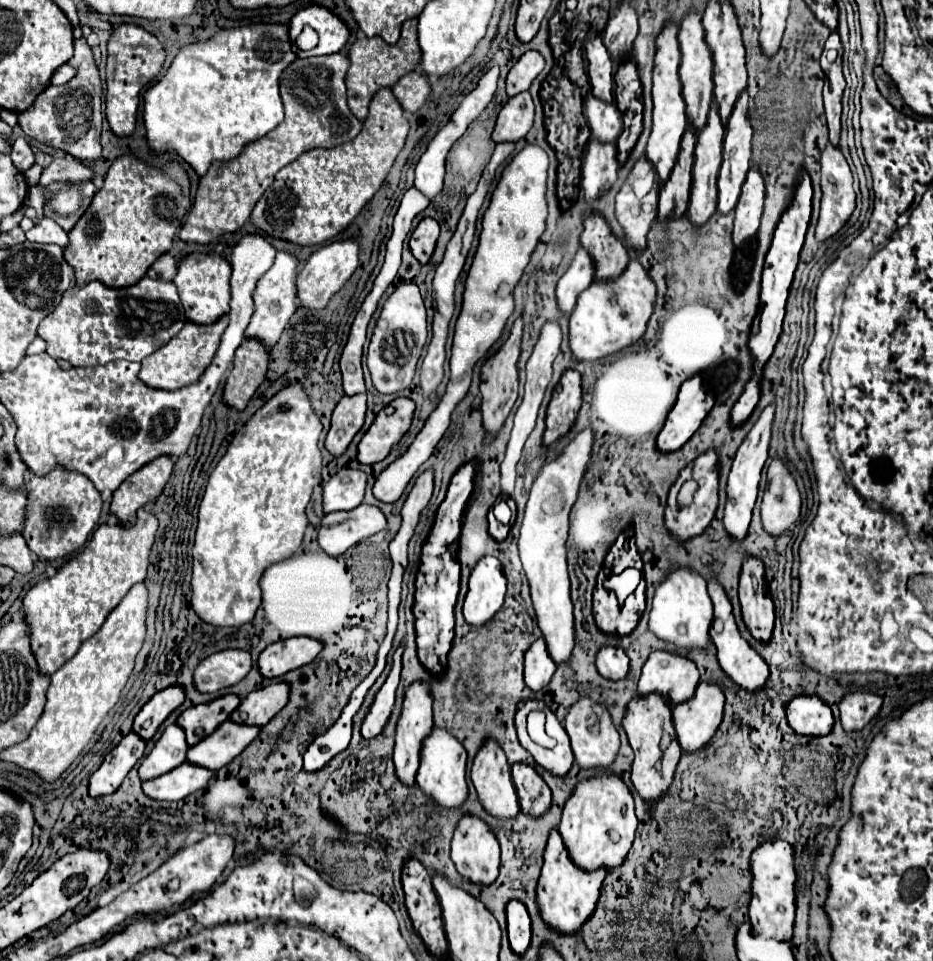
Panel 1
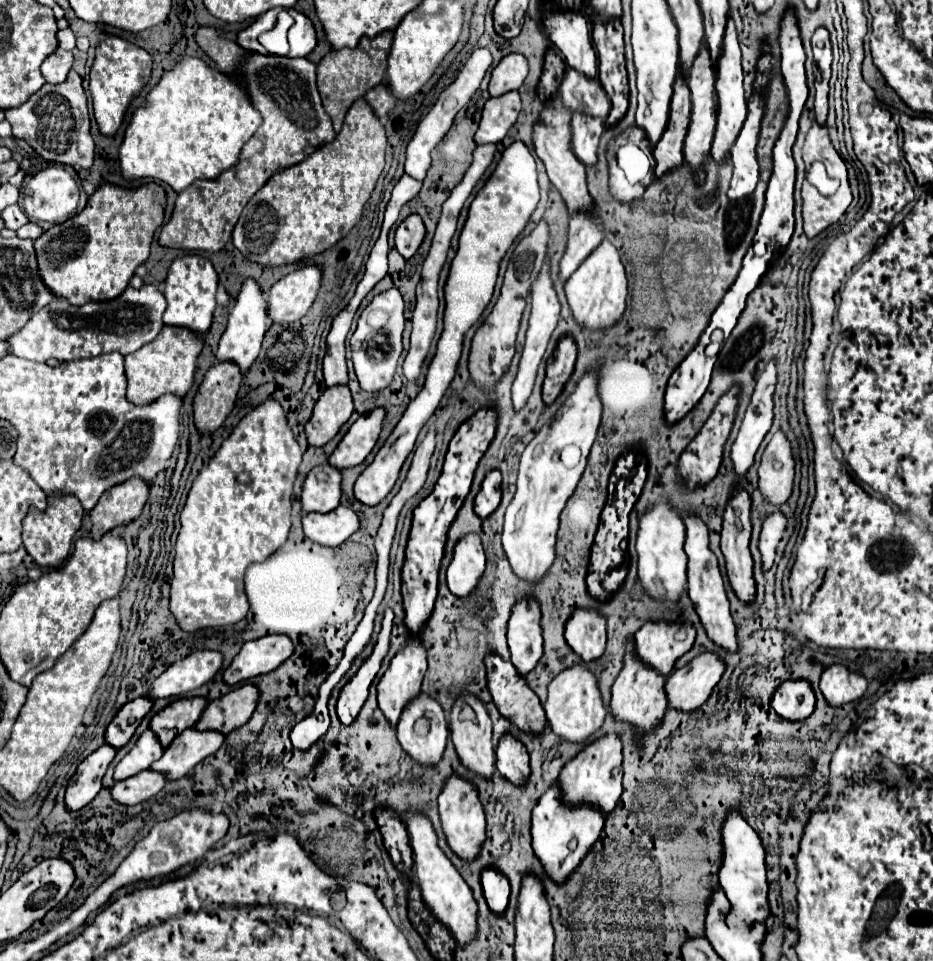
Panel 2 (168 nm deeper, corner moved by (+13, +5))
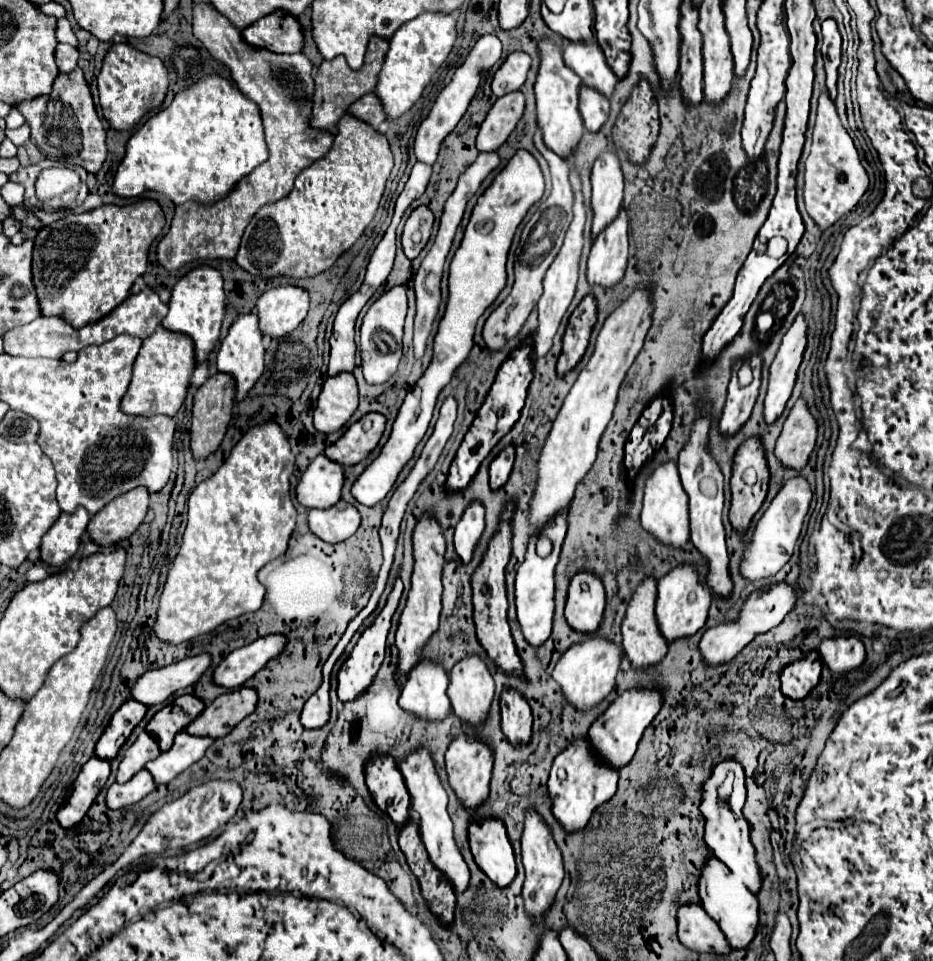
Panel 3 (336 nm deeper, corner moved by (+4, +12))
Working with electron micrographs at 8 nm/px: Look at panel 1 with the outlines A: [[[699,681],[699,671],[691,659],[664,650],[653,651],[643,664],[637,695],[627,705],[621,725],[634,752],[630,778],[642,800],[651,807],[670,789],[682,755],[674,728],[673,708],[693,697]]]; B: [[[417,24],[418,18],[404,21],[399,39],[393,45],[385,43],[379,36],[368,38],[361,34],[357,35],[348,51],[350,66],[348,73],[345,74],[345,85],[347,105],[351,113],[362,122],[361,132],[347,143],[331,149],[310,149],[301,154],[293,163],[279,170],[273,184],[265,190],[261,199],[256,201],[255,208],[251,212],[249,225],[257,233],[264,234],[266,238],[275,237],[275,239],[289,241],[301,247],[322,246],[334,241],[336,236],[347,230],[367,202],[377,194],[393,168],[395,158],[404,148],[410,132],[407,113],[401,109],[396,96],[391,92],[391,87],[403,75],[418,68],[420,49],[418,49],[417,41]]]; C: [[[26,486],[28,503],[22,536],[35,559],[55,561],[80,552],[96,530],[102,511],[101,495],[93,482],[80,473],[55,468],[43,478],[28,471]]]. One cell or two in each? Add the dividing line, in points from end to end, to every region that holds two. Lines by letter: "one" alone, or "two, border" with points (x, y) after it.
A: two, border (637, 695), (657, 693), (673, 706)
B: two, border (390, 88), (383, 86), (370, 99), (363, 122)
C: one

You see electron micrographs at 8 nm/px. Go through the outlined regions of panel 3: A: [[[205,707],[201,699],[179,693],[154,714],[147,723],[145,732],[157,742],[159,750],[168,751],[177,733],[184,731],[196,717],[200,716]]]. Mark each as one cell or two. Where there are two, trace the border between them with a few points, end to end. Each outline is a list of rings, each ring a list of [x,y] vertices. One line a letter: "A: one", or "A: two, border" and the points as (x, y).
A: one

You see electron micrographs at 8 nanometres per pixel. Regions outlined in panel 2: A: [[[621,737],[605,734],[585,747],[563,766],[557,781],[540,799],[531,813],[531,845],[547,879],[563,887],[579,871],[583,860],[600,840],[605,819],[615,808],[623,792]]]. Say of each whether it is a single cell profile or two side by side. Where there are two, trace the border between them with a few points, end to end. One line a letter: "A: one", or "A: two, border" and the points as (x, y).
A: two, border (556, 782), (559, 789), (559, 798), (565, 804), (593, 807), (605, 818)

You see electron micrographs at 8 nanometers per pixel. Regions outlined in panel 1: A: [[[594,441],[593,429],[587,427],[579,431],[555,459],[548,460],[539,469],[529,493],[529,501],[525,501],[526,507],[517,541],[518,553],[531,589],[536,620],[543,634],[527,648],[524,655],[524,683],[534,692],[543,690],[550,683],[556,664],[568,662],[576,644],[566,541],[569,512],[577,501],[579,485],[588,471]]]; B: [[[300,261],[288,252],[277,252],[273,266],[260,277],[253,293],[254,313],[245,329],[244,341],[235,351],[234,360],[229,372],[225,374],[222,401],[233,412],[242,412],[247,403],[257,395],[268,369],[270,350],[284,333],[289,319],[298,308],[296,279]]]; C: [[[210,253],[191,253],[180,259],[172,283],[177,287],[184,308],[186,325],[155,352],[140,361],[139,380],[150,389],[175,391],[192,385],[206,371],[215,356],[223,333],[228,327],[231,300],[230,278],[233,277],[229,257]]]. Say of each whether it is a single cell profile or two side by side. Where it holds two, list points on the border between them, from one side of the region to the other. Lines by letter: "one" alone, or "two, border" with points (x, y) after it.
A: two, border (542, 635), (548, 653), (556, 663)
B: two, border (244, 340), (253, 338), (269, 350)
C: two, border (227, 314), (223, 314), (209, 324), (199, 324), (188, 320)

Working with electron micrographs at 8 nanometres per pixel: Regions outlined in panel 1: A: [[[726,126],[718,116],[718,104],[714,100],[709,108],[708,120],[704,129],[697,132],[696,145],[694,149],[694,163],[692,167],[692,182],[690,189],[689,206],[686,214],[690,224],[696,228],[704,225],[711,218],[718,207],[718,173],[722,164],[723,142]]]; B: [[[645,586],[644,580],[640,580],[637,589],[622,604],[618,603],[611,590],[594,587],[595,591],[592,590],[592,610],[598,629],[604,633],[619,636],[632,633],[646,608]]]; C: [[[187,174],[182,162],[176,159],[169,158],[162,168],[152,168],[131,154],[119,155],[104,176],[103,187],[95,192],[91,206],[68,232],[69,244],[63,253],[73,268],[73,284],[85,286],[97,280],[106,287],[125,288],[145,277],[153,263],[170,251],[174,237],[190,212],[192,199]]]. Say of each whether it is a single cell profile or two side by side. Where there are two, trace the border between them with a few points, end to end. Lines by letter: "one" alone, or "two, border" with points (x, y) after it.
A: one
B: one
C: one

